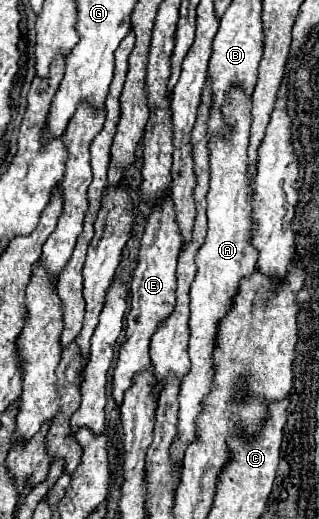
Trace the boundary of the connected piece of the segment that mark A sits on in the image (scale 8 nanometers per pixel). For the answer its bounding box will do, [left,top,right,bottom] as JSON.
[170,88,258,472]

